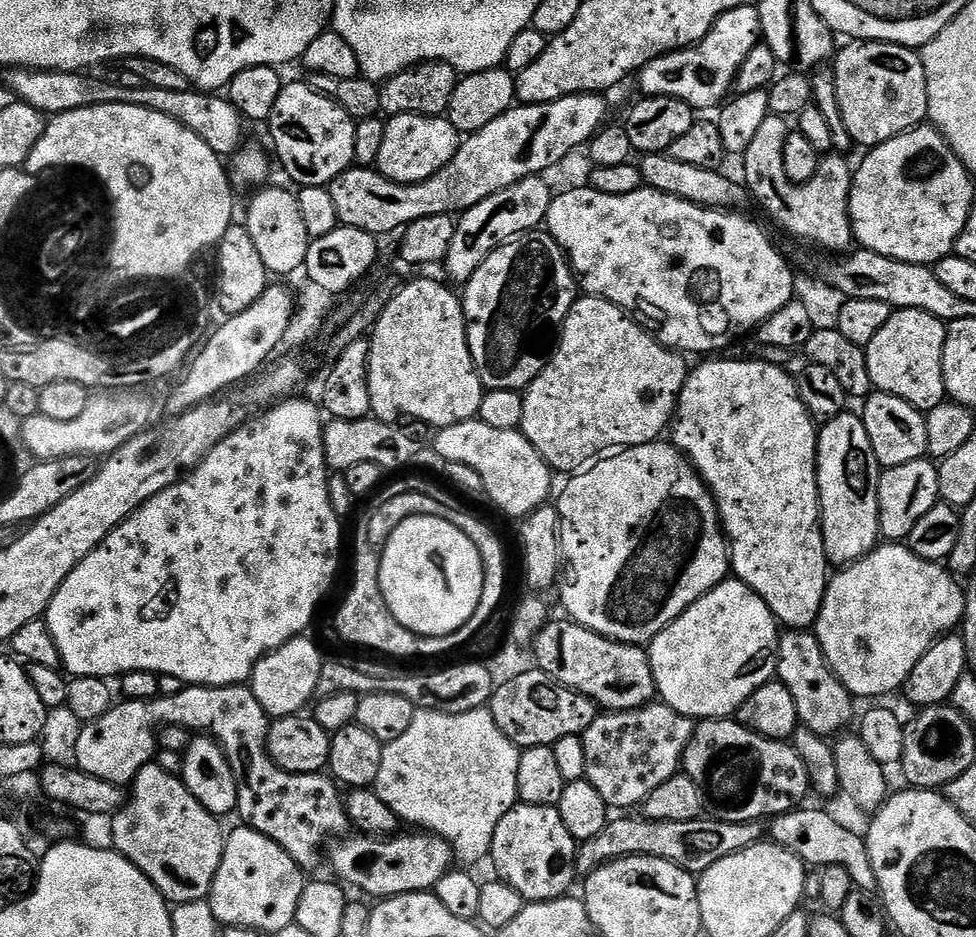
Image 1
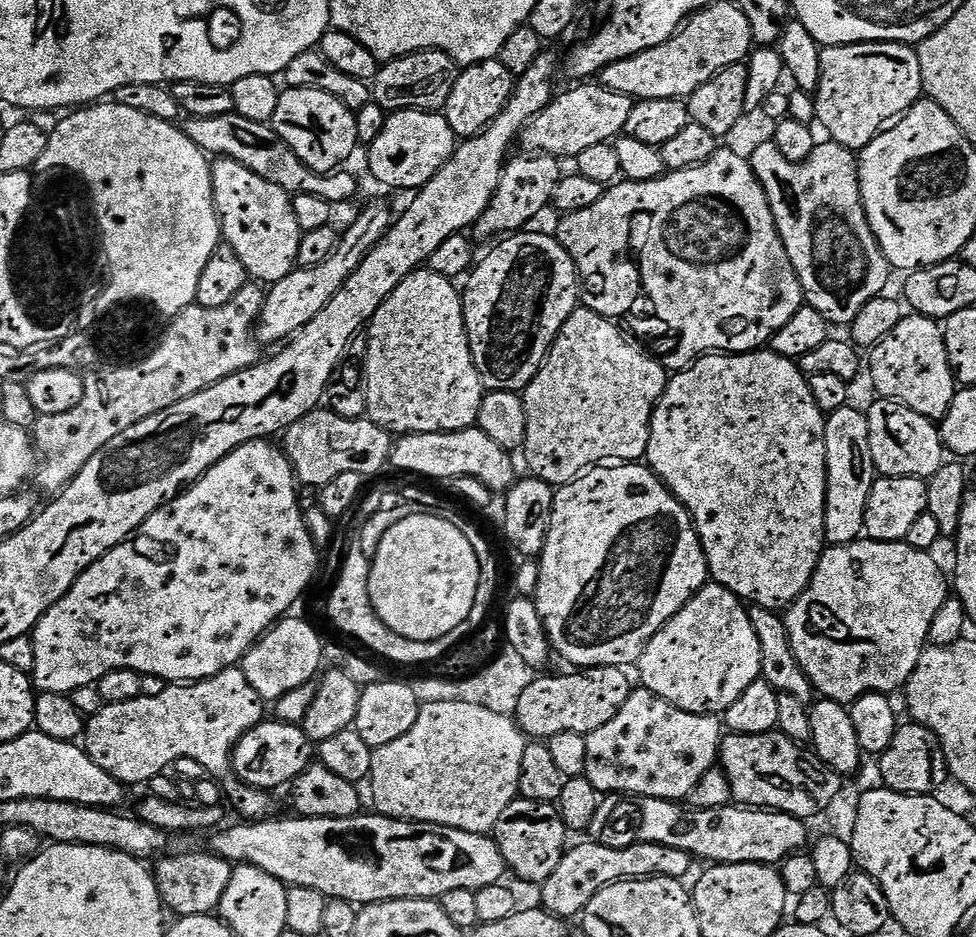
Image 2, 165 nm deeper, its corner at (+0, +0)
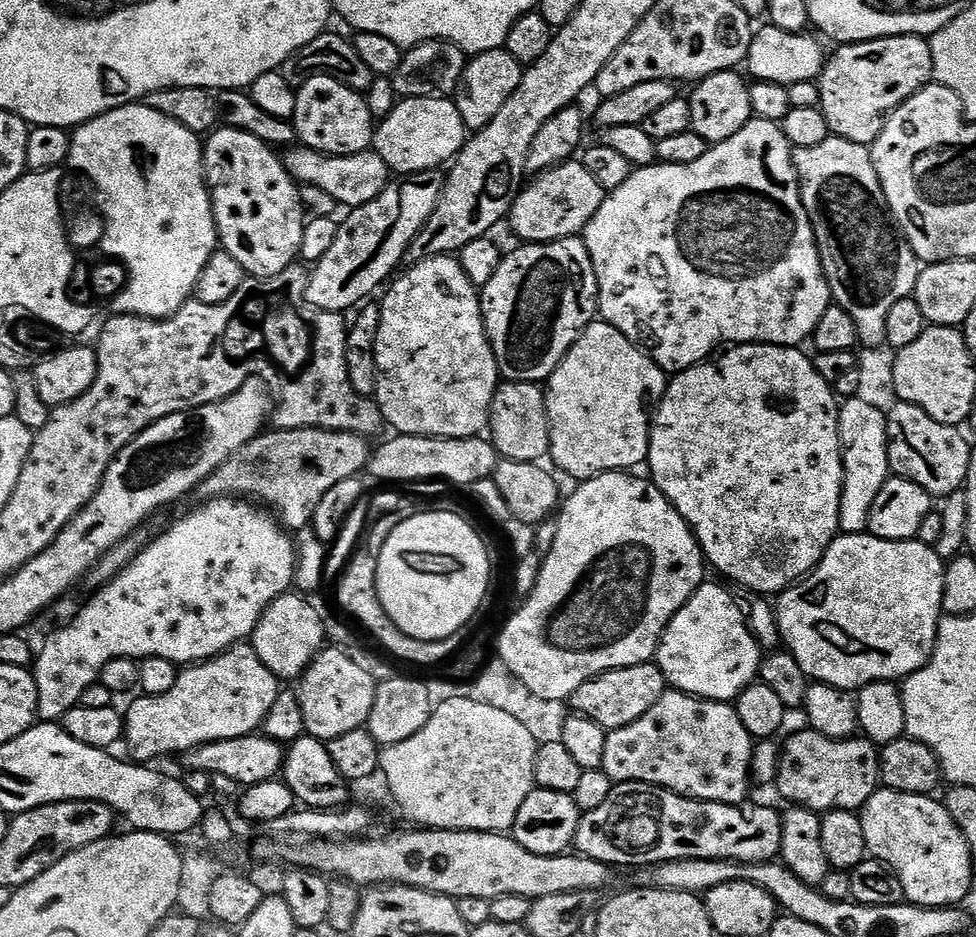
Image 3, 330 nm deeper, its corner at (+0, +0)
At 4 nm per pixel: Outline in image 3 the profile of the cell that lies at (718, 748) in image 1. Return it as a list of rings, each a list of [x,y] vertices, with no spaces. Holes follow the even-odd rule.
[[[811,730],[796,732],[788,741],[783,741],[780,753],[780,769],[774,781],[774,787],[789,805],[808,808],[811,812],[825,813],[837,808],[847,812],[856,812],[881,787],[880,753],[877,745],[867,738],[835,740],[826,738],[826,734],[818,734]]]

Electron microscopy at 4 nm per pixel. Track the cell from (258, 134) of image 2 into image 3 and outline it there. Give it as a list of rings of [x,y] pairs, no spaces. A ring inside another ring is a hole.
[[[303,146],[291,147],[283,155],[284,168],[299,185],[316,185],[330,194],[341,207],[360,208],[369,204],[391,181],[392,171],[374,150],[350,156],[329,156]]]

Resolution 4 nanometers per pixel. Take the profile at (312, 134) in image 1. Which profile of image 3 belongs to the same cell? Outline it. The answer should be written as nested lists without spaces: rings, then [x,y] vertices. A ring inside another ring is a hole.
[[[310,78],[296,94],[294,127],[305,148],[329,156],[350,156],[369,151],[374,144],[374,119],[367,99],[334,78]]]

